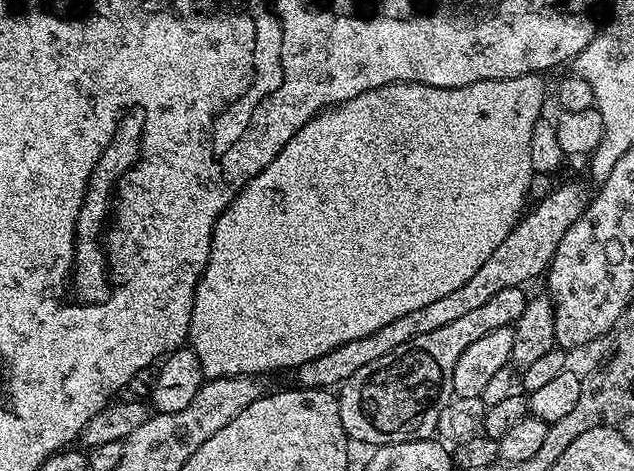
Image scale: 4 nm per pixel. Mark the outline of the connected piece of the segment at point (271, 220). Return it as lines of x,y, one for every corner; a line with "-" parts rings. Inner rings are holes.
519,72
514,76
516,78
475,80
466,86
426,86
418,80
396,80
388,86
361,92
361,96
353,96
338,106
328,106
310,118
293,140
269,160
265,169
241,188
213,228
209,260
195,289
189,335
189,348
197,352
204,375
212,379
232,378
238,374
267,376
270,370
294,371
295,367
317,360
317,356
341,344
349,344
349,340
361,340
361,336
369,336
369,332
393,324
397,316
425,308
425,304
461,288
461,284
489,260
493,248
509,236
521,212
519,186
526,184
529,175
529,140
533,124
544,113
543,97
549,90
543,87
538,73

